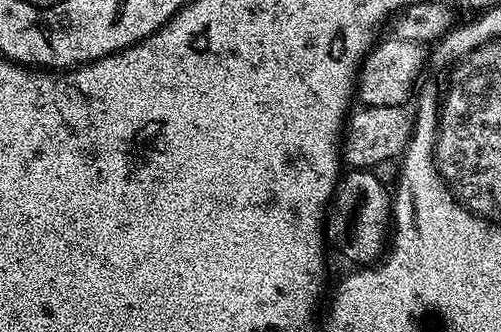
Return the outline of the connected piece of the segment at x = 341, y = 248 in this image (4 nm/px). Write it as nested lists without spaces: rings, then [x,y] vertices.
[[[352,168],[336,183],[336,192],[332,195],[331,203],[326,215],[326,238],[332,246],[348,262],[352,264],[372,264],[385,253],[390,242],[390,211],[392,208],[392,194],[384,187],[379,173],[368,168]]]

